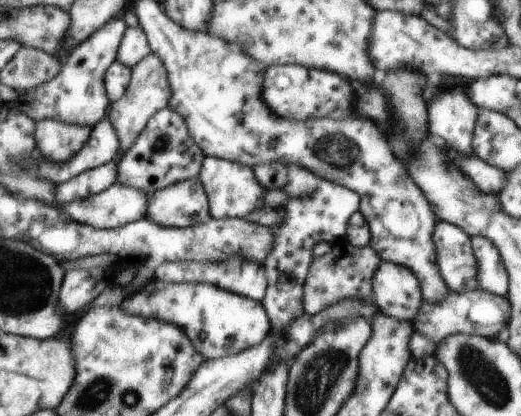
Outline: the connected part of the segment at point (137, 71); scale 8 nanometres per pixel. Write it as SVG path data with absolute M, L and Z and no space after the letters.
M149 53L131 69L132 75L126 94L112 103L107 112L107 119L111 121L121 143L120 152L115 161L119 160L133 146L138 136L146 128L148 120L170 103L171 89L168 74L156 54Z

